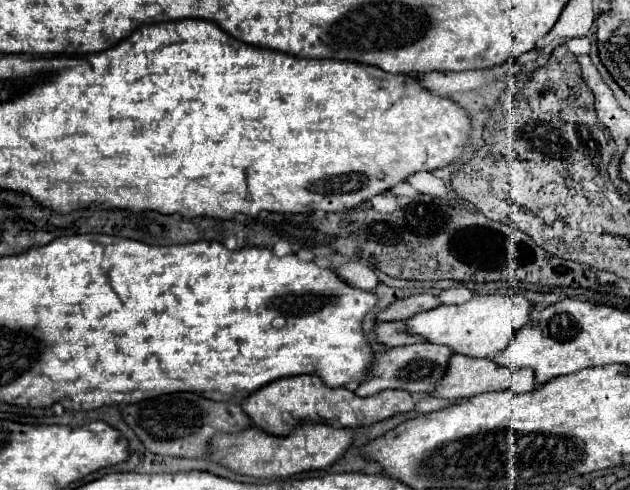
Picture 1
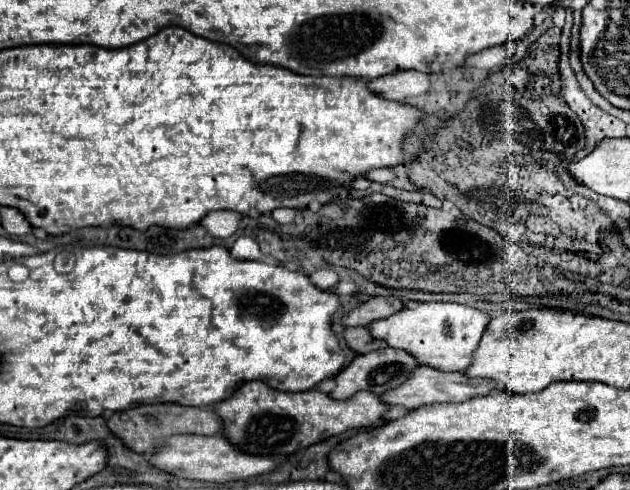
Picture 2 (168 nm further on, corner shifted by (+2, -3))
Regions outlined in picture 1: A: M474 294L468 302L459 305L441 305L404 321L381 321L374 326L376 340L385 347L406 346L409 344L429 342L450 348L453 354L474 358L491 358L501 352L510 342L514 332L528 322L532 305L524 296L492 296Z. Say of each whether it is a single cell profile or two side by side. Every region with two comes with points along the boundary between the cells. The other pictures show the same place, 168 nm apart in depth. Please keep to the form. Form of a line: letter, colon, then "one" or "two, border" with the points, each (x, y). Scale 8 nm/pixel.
A: two, border (404, 321), (403, 324), (409, 332), (419, 335), (425, 341)

